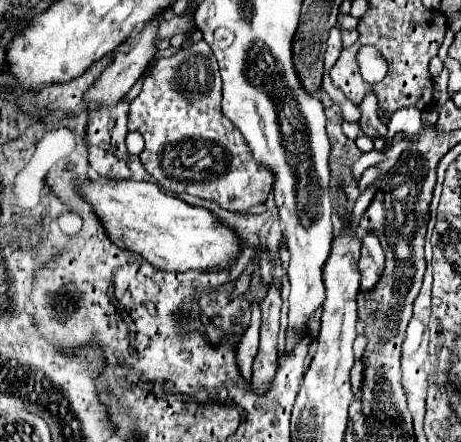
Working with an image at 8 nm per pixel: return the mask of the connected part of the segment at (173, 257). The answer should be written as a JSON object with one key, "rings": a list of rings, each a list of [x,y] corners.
{"rings":[[[87,180],[79,184],[79,194],[91,204],[107,238],[115,246],[143,256],[159,270],[185,272],[227,266],[241,252],[235,232],[223,226],[209,210],[189,206],[159,190],[157,184],[135,180]]]}

